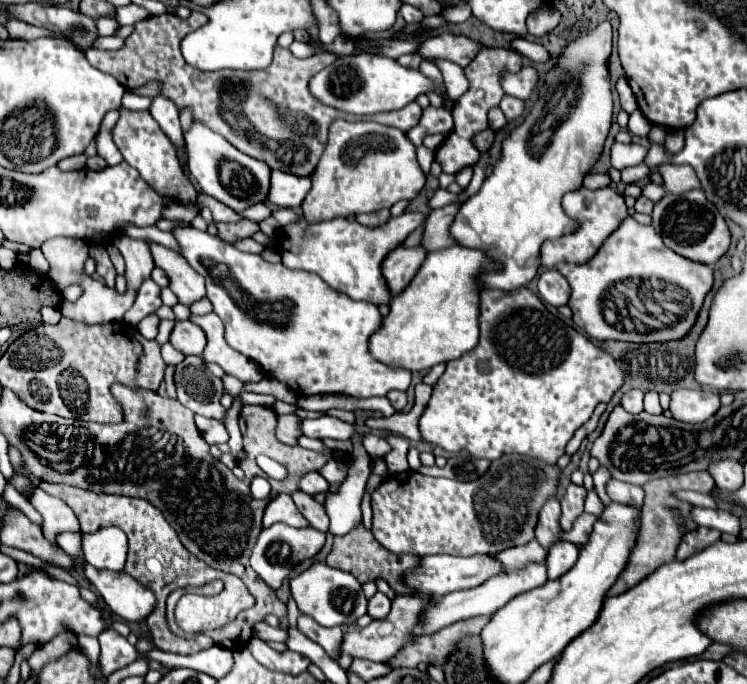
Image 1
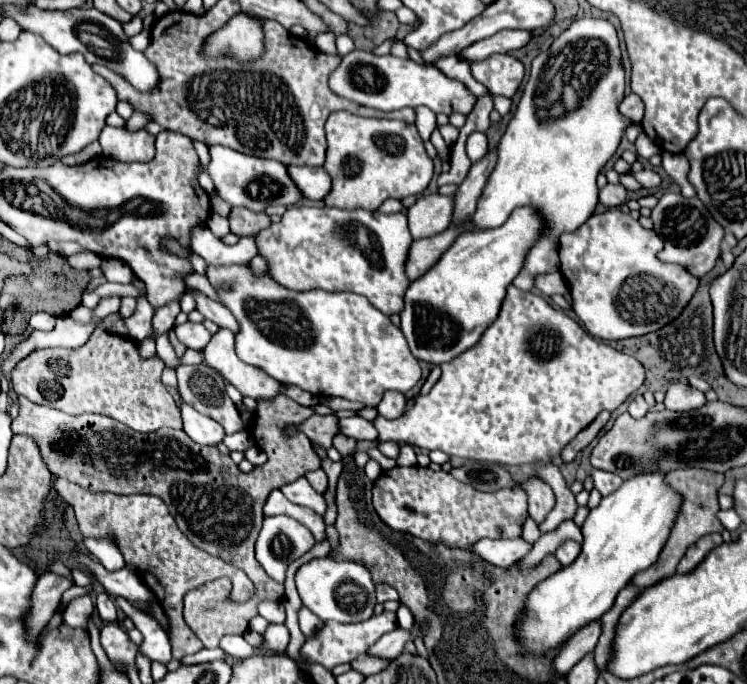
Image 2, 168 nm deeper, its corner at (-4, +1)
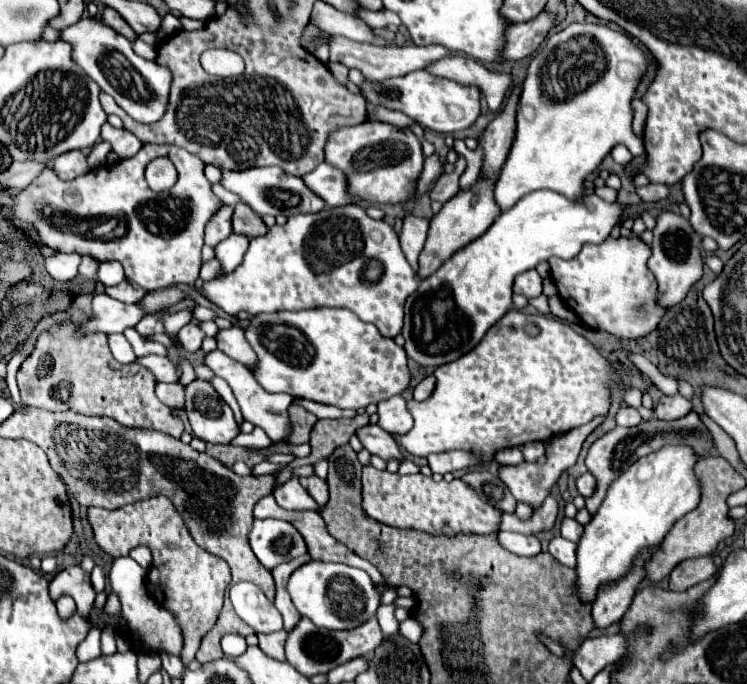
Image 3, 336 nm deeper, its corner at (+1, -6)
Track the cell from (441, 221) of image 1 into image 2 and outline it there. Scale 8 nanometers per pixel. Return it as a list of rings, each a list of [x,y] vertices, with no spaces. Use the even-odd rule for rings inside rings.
[[[497,149],[487,151],[487,155],[479,161],[471,165],[471,171],[467,175],[467,179],[459,185],[457,193],[455,193],[455,211],[453,211],[453,221],[461,221],[467,219],[475,213],[477,201],[487,185],[487,179],[493,171],[497,163]]]

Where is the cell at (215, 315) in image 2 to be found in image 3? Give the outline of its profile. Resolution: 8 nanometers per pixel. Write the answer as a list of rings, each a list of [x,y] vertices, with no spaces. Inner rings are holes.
[[[230,326],[226,330],[218,330],[216,342],[218,342],[218,350],[228,354],[230,358],[246,364],[248,368],[250,368],[250,364],[254,364],[254,350],[246,344],[242,328]]]

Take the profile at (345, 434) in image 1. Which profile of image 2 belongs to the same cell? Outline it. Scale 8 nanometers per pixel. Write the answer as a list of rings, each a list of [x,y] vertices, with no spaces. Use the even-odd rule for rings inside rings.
[[[347,417],[341,419],[339,423],[341,433],[355,437],[357,441],[377,441],[377,433],[375,433],[375,425],[363,417]]]

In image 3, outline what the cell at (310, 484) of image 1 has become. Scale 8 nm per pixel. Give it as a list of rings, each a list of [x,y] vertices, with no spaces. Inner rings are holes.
[[[308,476],[308,478],[300,478],[300,484],[308,490],[308,494],[320,504],[324,506],[328,502],[328,484],[324,480],[320,480],[318,476]]]

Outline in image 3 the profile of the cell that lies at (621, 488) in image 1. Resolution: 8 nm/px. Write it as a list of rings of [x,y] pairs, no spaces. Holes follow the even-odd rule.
[[[590,472],[582,474],[582,476],[576,480],[576,488],[578,488],[578,492],[580,492],[582,496],[590,498],[590,496],[594,494],[594,490],[596,490],[596,478],[594,478]]]

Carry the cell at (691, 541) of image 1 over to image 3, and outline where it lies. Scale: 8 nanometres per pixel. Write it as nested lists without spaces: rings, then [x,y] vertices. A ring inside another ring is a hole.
[[[698,556],[698,558],[684,560],[670,574],[670,590],[682,592],[698,582],[712,578],[714,574],[716,574],[716,564],[714,564],[712,556]]]

